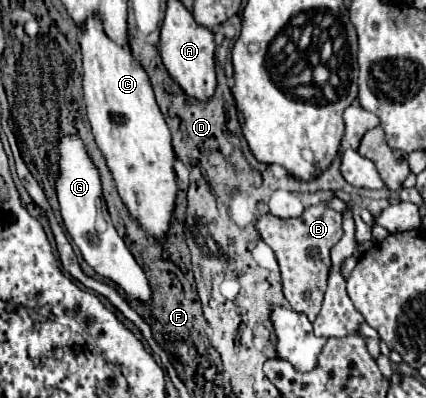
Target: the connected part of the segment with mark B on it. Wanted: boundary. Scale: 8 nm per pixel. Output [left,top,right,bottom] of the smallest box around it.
[256,205,342,321]

